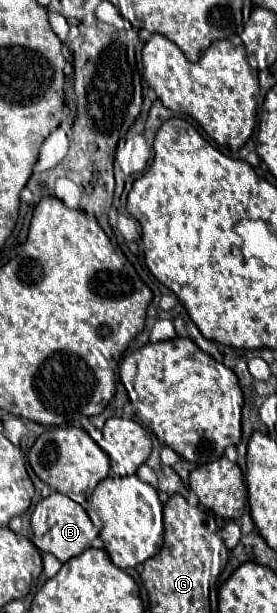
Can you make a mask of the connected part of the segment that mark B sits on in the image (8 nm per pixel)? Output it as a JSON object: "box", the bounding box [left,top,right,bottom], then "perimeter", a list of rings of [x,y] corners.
{"box":[30,493,99,563],"perimeter":[[[51,493],[49,497],[41,499],[31,515],[30,525],[35,547],[43,553],[55,555],[61,563],[69,561],[71,557],[81,555],[85,549],[91,547],[93,539],[99,535],[99,529],[91,523],[85,509],[63,493]]]}

